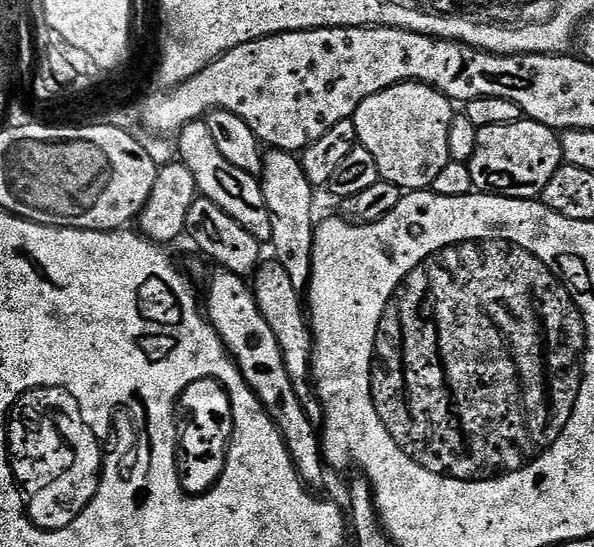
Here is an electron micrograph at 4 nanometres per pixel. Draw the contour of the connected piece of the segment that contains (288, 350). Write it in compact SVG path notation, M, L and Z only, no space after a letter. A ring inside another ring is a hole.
M276 261L262 262L251 279L253 296L259 305L259 313L267 325L271 325L271 333L275 333L275 341L279 341L279 349L283 353L283 365L287 365L287 377L291 377L295 393L300 397L303 413L314 425L323 419L321 400L314 394L315 388L311 382L313 373L313 356L311 354L311 327L307 322L307 307L303 302L302 292L291 281L287 269Z

